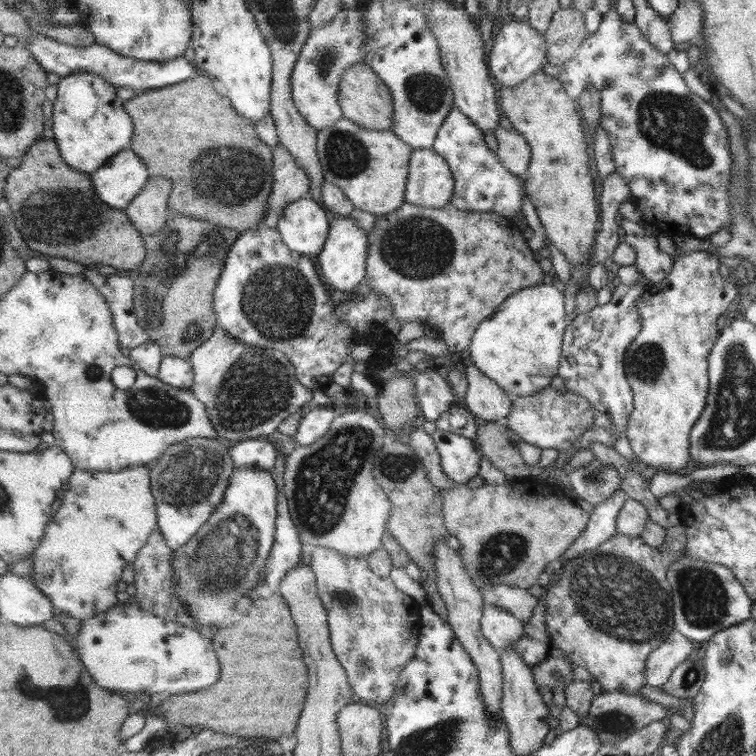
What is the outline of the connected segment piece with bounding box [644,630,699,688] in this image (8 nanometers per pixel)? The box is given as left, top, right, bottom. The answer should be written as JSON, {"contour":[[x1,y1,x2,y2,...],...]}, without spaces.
{"contour":[[671,630,667,639,648,654,645,659,644,679,649,686,661,688,671,671,697,652,699,646,680,632]]}

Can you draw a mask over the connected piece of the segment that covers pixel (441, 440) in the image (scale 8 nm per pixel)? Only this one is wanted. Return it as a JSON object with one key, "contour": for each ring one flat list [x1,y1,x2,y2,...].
{"contour":[[439,428,432,433,443,470,455,484,466,485,479,474,481,456,467,437]]}

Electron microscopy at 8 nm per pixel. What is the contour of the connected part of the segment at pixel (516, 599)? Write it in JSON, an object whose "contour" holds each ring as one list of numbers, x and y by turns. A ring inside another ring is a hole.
{"contour":[[494,585,483,589,482,593,487,602,508,610,521,624,533,616,534,606,537,604,537,599,525,589,510,585]]}

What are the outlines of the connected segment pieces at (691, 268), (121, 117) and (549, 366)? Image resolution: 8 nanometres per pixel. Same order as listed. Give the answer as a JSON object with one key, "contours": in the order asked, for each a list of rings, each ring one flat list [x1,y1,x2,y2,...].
{"contours":[[[659,232,655,237,658,249,673,259,673,266,663,280,649,285,635,303,640,331,623,355,623,368,632,392,633,408,623,433,635,458,646,467,648,473,654,472,655,468,673,473,675,470,686,468,691,462,688,434,705,406,708,389,707,357,720,331,715,325,715,320,719,315,727,314,727,307,737,294,737,287,732,281,719,275,717,268,720,263,713,253,675,253,674,243,666,232]],[[78,72,62,77,53,104,54,141,71,169,92,175,132,145,134,119,125,110,116,87,101,75]],[[553,285,521,289,498,307,497,313,483,321,470,344,474,365,495,379,512,396,531,396,545,389,558,374,557,360,563,336,563,296]]]}

